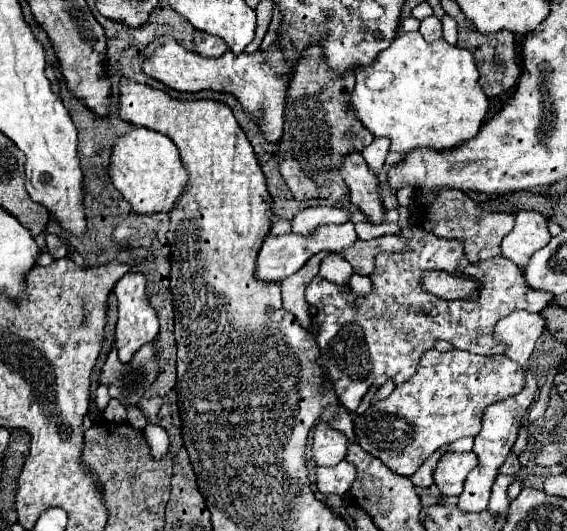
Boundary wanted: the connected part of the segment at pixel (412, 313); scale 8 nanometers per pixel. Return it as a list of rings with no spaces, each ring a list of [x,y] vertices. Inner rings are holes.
[[[422,227],[402,229],[398,235],[410,241],[410,249],[406,253],[380,253],[376,257],[376,269],[370,275],[374,291],[368,297],[344,295],[338,285],[322,277],[314,277],[306,289],[306,301],[318,309],[314,315],[314,337],[320,347],[318,363],[322,365],[324,383],[330,383],[348,411],[358,409],[372,383],[380,387],[390,377],[396,385],[410,379],[420,355],[434,347],[434,339],[450,341],[454,347],[470,353],[498,355],[498,343],[492,339],[496,321],[518,309],[538,313],[550,303],[548,291],[528,287],[520,267],[510,259],[496,257],[472,265],[464,255],[462,243],[456,239],[434,237]],[[432,269],[448,273],[458,269],[474,277],[480,281],[478,297],[470,301],[444,301],[430,293],[426,295],[418,279],[424,271]]]

